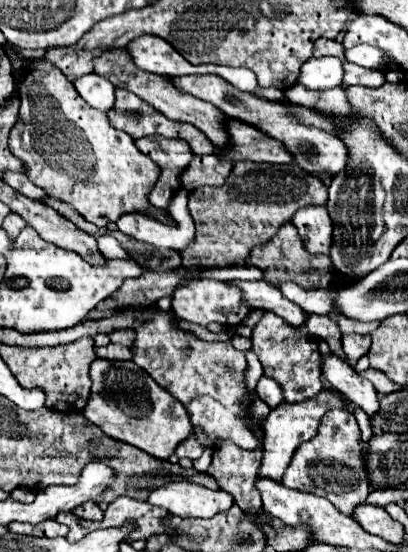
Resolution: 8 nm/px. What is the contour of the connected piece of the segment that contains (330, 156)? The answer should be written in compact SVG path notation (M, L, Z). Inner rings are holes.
M206 74L206 76L176 76L176 78L170 78L170 82L180 92L192 94L192 96L196 96L200 100L206 100L206 102L214 104L216 108L220 108L222 112L226 112L226 116L230 116L230 118L238 118L238 120L242 120L246 124L252 124L252 126L260 128L262 132L266 132L270 136L278 136L278 140L282 140L290 148L290 152L294 152L296 164L300 168L304 168L306 172L310 172L310 174L332 174L334 176L340 170L344 170L346 164L348 164L348 160L350 160L348 146L340 138L330 136L324 130L300 124L290 114L282 112L280 104L268 102L268 100L258 98L254 94L240 92L232 84L224 82L216 74Z

